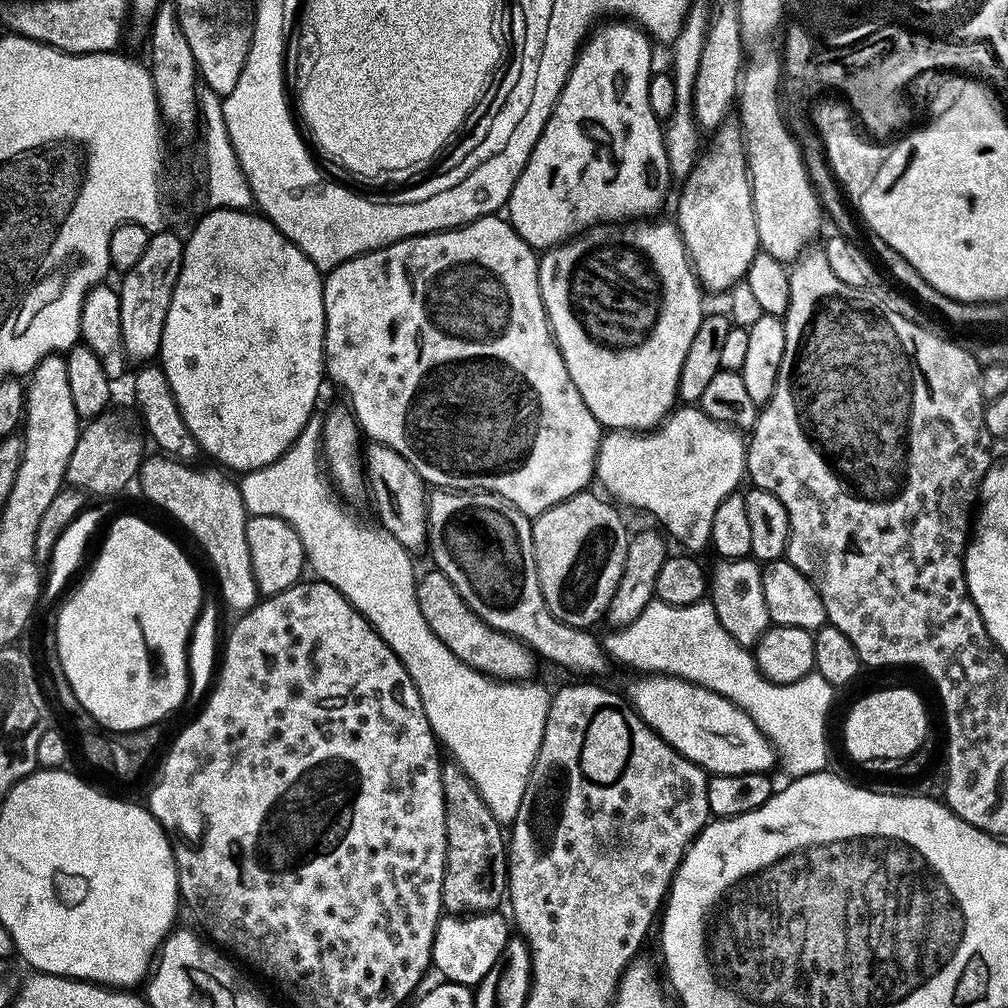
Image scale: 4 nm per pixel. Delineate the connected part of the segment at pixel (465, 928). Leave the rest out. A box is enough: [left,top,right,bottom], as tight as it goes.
[432,911,510,986]

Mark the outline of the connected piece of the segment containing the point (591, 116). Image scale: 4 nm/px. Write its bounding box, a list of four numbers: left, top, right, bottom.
[506,22,674,250]

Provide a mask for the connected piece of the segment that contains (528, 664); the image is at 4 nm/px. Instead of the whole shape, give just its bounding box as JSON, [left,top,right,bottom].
[416,570,538,682]

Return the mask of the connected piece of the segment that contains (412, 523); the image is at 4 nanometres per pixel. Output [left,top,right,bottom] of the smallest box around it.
[362,443,430,553]

